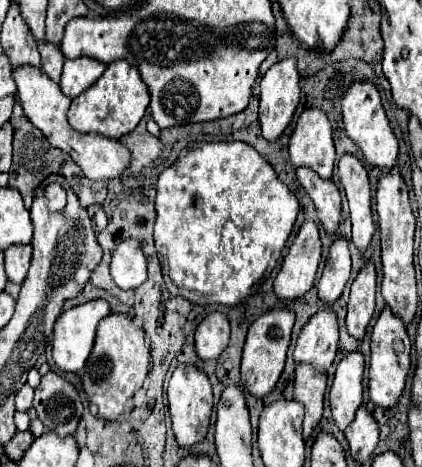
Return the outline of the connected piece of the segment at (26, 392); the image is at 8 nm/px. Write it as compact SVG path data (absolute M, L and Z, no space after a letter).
M24 384L16 394L16 410L26 412L32 406L32 398L34 398L34 390L28 384Z

